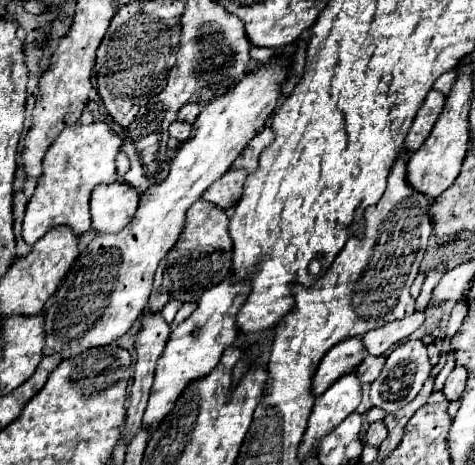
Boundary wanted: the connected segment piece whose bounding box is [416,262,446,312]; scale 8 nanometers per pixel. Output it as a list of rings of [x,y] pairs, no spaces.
[[[446,262],[442,264],[436,264],[434,268],[430,268],[430,272],[426,274],[426,280],[424,280],[424,286],[422,286],[422,292],[416,300],[416,310],[424,312],[426,309],[426,304],[430,300],[430,294],[432,294],[432,288],[438,284],[438,280],[442,278],[442,274],[446,272]]]

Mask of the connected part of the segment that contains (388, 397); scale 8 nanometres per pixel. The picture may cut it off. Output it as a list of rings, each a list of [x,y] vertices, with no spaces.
[[[408,340],[408,342],[400,344],[398,348],[394,348],[390,352],[384,370],[380,372],[380,376],[370,386],[370,402],[372,402],[372,406],[382,408],[386,412],[394,412],[394,410],[402,408],[404,404],[408,404],[420,392],[422,384],[430,376],[430,370],[432,370],[432,364],[428,360],[426,346],[420,340]]]

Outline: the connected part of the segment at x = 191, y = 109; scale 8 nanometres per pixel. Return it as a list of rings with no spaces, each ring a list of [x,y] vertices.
[[[186,104],[182,110],[178,110],[178,120],[194,124],[194,120],[196,120],[198,114],[200,114],[200,106],[198,104]]]

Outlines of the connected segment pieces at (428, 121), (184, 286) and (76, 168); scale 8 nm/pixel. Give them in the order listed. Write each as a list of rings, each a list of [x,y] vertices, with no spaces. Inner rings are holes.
[[[438,90],[428,92],[428,96],[426,96],[424,104],[420,106],[420,110],[418,110],[418,114],[416,114],[416,118],[414,118],[412,126],[410,126],[410,132],[406,136],[406,150],[414,152],[424,144],[424,140],[428,138],[434,122],[438,120],[438,116],[440,116],[440,112],[444,108],[444,98],[446,96],[442,92],[438,92]]]
[[[196,200],[188,212],[186,212],[186,226],[176,242],[176,246],[168,252],[168,268],[164,274],[164,286],[168,288],[168,296],[180,302],[196,302],[208,288],[216,286],[218,282],[222,282],[226,278],[226,274],[232,268],[232,240],[228,234],[228,214],[218,208],[216,204],[210,204],[206,200]]]
[[[92,122],[92,124],[74,124],[68,126],[52,144],[52,148],[46,152],[42,162],[42,176],[36,186],[36,192],[32,194],[24,226],[22,226],[22,238],[28,246],[34,246],[36,240],[40,240],[50,228],[68,224],[76,234],[84,234],[90,230],[90,212],[88,212],[88,200],[90,192],[98,184],[110,184],[116,180],[116,154],[122,146],[122,140],[108,128],[104,122]]]

